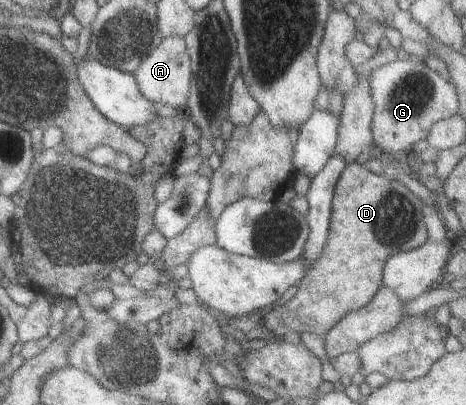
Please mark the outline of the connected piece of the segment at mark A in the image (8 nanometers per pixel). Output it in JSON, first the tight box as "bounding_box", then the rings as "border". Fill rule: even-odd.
{"bounding_box":[131,36,191,111],"border":[[[182,36],[161,37],[160,42],[140,61],[131,75],[138,92],[151,102],[174,107],[182,111],[187,101],[191,77],[190,60]]]}

